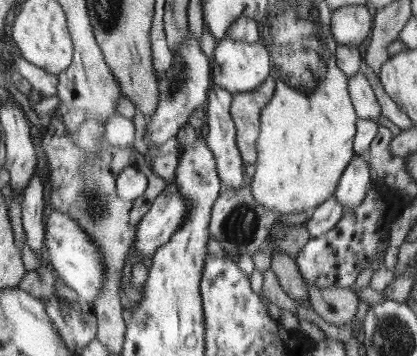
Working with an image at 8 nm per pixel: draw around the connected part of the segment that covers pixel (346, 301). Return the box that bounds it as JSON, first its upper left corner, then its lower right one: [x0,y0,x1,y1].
[307,285,360,327]

